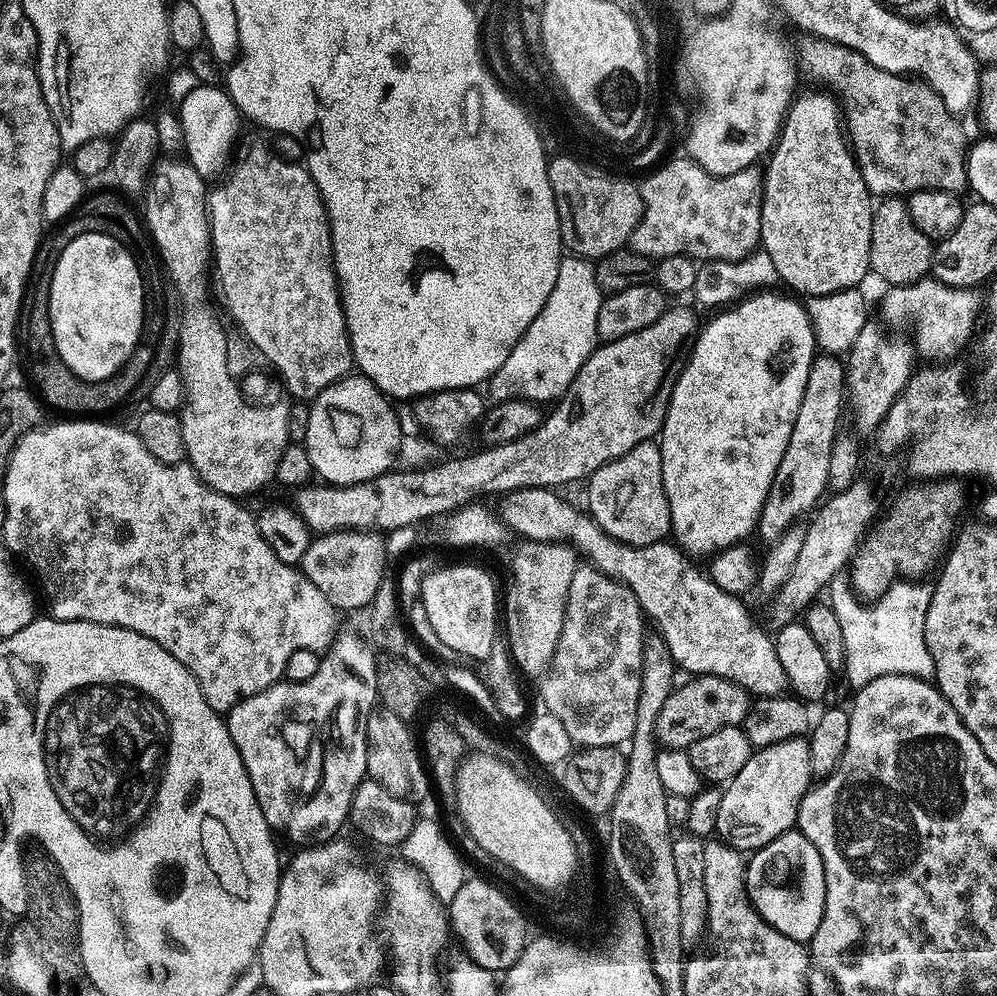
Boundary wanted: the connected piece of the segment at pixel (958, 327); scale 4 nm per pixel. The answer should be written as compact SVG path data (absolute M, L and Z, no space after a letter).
M925 278L907 286L896 286L888 296L888 308L902 319L912 319L916 327L914 348L932 362L950 358L962 347L972 332L972 295L971 291L960 288L947 288L935 278Z

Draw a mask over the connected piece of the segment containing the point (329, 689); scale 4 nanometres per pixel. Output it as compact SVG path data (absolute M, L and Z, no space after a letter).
M343 636L323 653L314 678L308 678L306 682L271 684L266 690L238 702L226 713L230 738L234 738L238 754L242 754L246 774L250 774L266 822L273 833L304 840L300 842L335 837L339 833L336 831L349 819L354 794L368 774L368 715L378 704L378 671L372 657L373 649L356 636Z

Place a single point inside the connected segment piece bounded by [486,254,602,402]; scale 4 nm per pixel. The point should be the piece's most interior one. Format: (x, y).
(556, 345)

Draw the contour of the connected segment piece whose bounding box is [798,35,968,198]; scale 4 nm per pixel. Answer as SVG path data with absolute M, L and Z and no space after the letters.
M811 35L804 38L800 48L798 44L798 64L814 79L826 83L823 85L834 93L846 121L846 135L850 141L852 154L856 157L856 165L860 168L869 192L880 198L889 196L904 198L927 188L957 194L968 188L966 143L964 144L964 132L956 121L959 119L946 110L944 101L927 84L907 75L888 73L872 65L853 49Z

